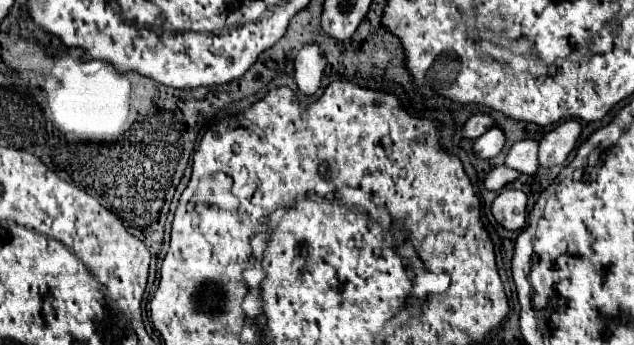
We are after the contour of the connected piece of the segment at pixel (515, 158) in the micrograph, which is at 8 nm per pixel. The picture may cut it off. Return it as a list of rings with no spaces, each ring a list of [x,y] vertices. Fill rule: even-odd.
[[[522,139],[514,143],[510,153],[506,155],[506,165],[524,175],[534,175],[538,171],[538,141]]]

